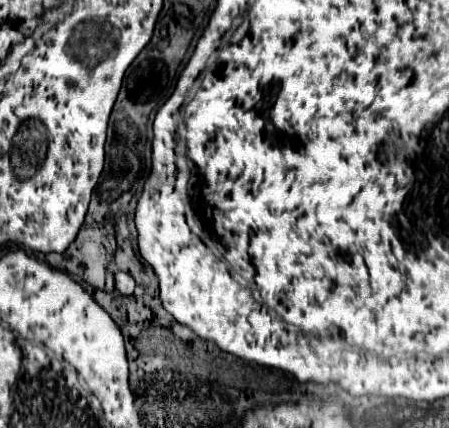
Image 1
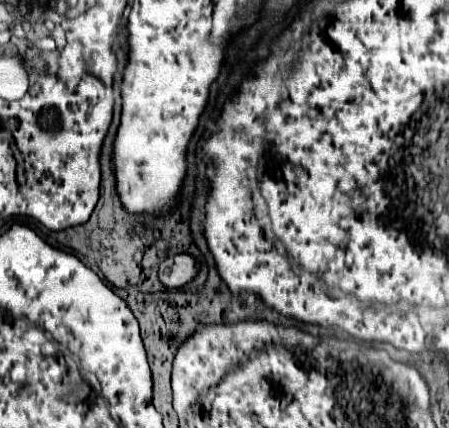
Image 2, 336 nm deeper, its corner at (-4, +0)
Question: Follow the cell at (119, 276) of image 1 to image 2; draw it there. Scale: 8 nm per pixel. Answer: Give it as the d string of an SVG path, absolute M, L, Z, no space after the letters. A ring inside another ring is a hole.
M177 254L169 256L161 262L159 266L159 280L167 288L179 288L193 280L197 268L195 268L195 258L189 254Z

